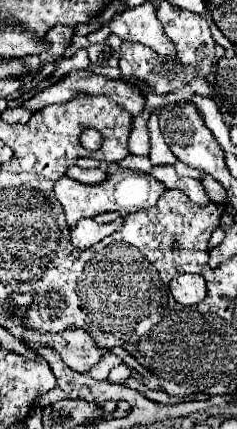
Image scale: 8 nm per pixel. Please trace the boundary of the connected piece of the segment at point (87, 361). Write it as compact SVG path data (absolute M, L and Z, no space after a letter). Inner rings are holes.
M73 329L55 335L27 331L25 343L33 349L39 345L53 347L71 369L81 373L87 373L103 355L103 351L93 343L93 339L83 329Z

